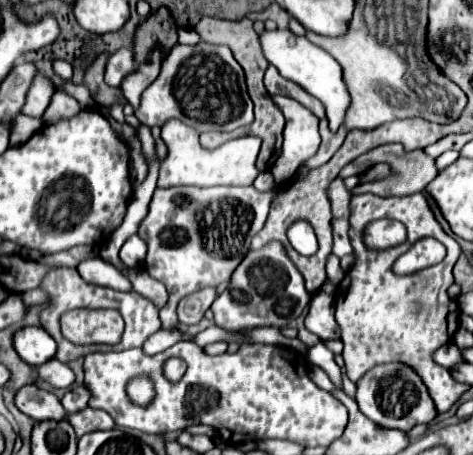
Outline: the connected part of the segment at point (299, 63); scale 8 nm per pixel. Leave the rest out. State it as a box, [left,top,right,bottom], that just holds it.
[260,29,350,133]

